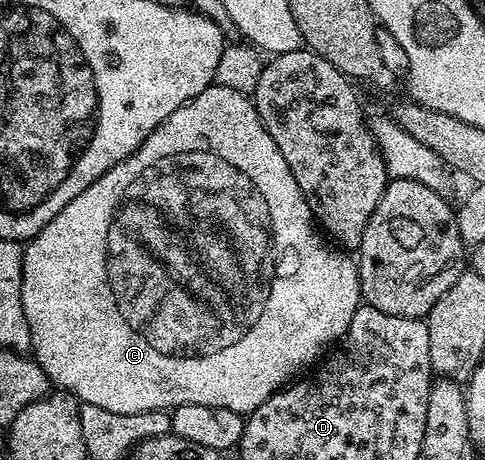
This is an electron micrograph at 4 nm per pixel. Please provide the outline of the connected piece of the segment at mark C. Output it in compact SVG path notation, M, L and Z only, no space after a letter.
M211 84L204 92L200 92L200 96L196 96L180 108L176 108L176 112L172 112L172 116L168 116L168 120L164 120L164 124L160 124L146 137L144 144L140 144L140 148L135 154L128 156L108 172L104 172L104 176L100 176L100 180L88 184L88 188L84 188L84 192L80 192L80 196L76 196L76 200L64 204L64 208L60 208L60 212L56 212L56 216L52 216L52 220L48 220L48 224L44 224L42 231L35 238L29 239L24 247L22 298L24 316L27 317L28 328L31 332L34 361L49 376L55 387L73 394L79 403L96 404L96 408L108 408L108 412L124 412L125 414L152 412L153 410L170 412L173 411L174 407L184 404L204 404L212 408L231 410L237 414L248 416L253 410L260 408L260 404L264 404L264 400L268 400L278 393L291 380L297 379L307 368L313 367L335 343L341 340L352 324L352 316L363 301L357 261L349 253L331 245L320 233L314 213L308 208L308 200L304 200L304 192L300 192L300 184L296 184L296 176L292 176L292 168L288 168L288 160L284 160L284 156L280 156L280 148L276 148L276 140L272 140L272 136L268 136L253 101L247 95L232 92L232 88L224 88L217 84Z

